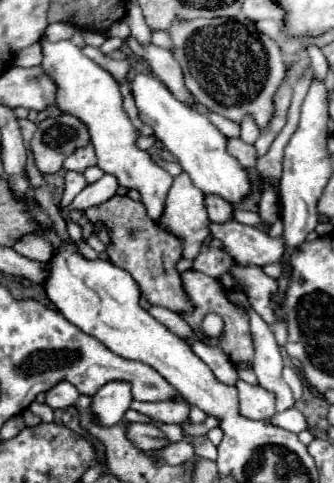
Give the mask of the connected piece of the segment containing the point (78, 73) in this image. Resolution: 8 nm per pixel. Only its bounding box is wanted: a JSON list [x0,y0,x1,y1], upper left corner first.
[40,36,174,222]

